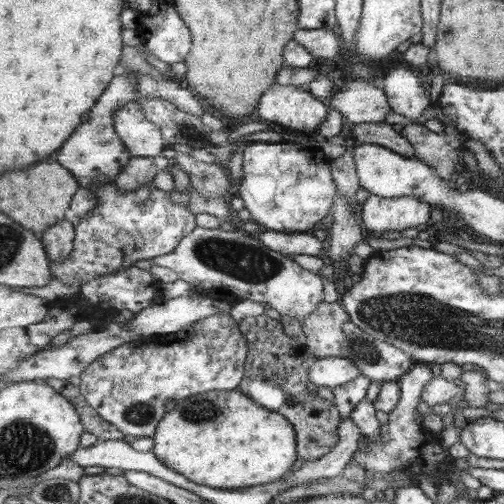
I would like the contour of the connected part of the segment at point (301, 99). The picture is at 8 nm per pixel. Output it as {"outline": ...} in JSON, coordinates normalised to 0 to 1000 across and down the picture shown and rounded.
{"outline":[[[546,165],[524,188],[512,210],[512,230],[518,238],[534,238],[562,250],[607,262],[615,270],[629,264],[641,242],[653,230],[653,214],[633,194],[617,187],[611,171],[558,171]]]}

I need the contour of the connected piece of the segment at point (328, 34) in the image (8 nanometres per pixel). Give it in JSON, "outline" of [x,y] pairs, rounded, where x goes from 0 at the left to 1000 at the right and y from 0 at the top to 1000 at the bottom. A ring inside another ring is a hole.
{"outline":[[[593,56],[583,79],[605,91],[627,115],[655,117],[677,107],[677,79],[669,60]]]}

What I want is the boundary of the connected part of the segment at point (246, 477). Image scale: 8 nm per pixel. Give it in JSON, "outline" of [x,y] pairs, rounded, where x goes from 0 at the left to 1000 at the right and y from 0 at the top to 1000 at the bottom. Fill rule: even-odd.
{"outline":[[[474,770],[415,776],[353,796],[349,810],[335,815],[313,843],[304,871],[304,895],[315,915],[379,954],[419,968],[490,968],[558,952],[577,938],[591,909],[591,863],[583,841],[562,821],[514,806]]]}

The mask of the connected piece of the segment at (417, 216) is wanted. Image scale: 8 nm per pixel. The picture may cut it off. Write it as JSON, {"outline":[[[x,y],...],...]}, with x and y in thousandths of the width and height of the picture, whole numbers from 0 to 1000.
{"outline":[[[738,385],[720,405],[716,425],[734,466],[754,470],[768,456],[804,456],[847,444],[859,411],[831,393],[756,393]]]}

